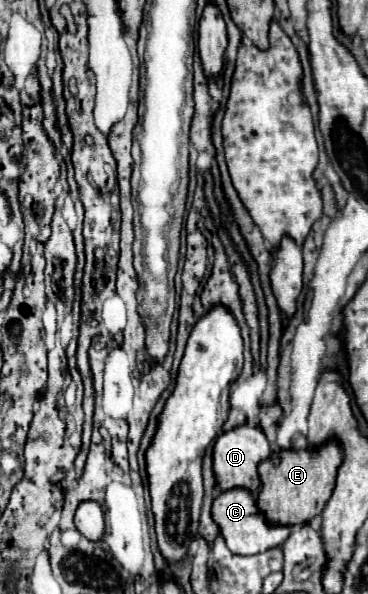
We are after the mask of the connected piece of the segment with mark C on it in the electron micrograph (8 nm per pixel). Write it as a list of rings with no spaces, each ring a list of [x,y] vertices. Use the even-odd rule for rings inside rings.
[[[230,489],[220,493],[212,503],[212,519],[220,529],[220,535],[224,537],[228,549],[238,555],[254,555],[268,549],[278,547],[286,541],[290,535],[290,527],[270,527],[264,521],[264,515],[256,509],[256,495],[244,491],[244,489]]]

